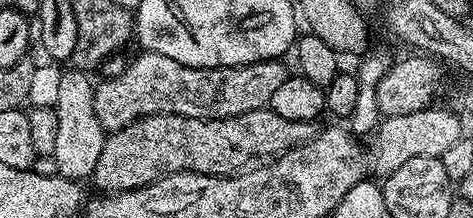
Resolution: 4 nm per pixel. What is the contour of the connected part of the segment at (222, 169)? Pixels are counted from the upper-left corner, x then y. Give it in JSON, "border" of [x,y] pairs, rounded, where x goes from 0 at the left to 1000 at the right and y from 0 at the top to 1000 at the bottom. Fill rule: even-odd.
{"border":[[[564,491],[474,546],[419,546],[381,528],[309,528],[264,592],[233,606],[205,734],[197,835],[218,885],[271,876],[315,849],[376,784],[427,803],[495,803],[537,752],[564,739],[664,638],[666,564],[611,555]]]}

